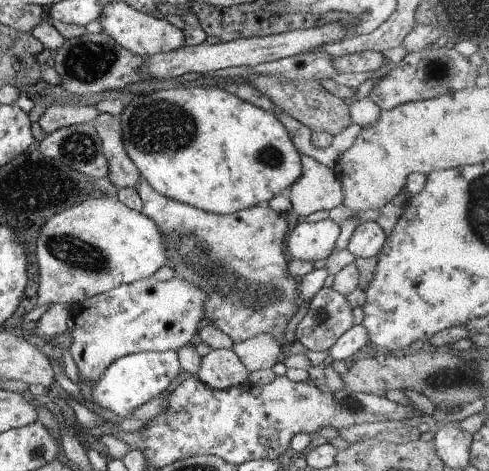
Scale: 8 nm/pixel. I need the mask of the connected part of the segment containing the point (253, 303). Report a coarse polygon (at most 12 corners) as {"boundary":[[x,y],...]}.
{"boundary":[[143,177],[140,212],[202,318],[283,342],[289,221],[267,203],[207,214]]}

